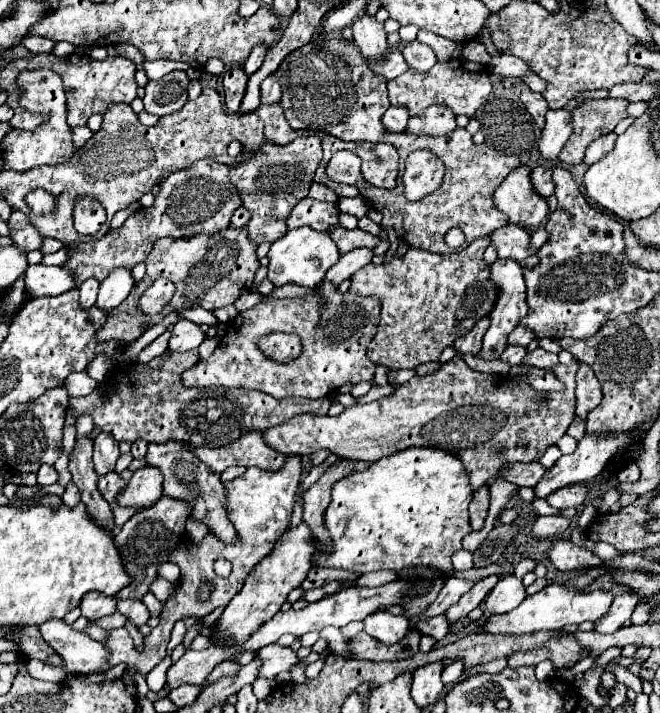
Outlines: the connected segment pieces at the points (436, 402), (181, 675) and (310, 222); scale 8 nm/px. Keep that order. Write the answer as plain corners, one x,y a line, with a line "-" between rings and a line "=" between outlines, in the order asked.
454,356
450,362
442,364
436,372
426,376
414,376
410,382
402,384
394,394
364,404
364,406
350,406
340,416
296,416
288,424
280,424
276,428
270,428
264,432
266,442
270,448
284,452
284,454
300,454
308,456
320,448
330,450
332,454
340,458
350,460
364,460
364,462
376,462
388,454
396,454
400,450
406,450
408,446
432,446
446,452
452,452
458,456
470,476
470,484
474,490
484,486
490,478
496,476
496,472
506,462
540,462
548,446
554,446
564,434
568,424
575,418
575,376
576,362
570,366
566,364
554,364
550,370
554,376
564,384
564,390
560,392
538,392
526,382
514,382
508,376
498,374
482,374
474,372
466,366
466,362
460,356
=
214,644
202,652
188,650
176,664
170,666
166,686
176,688
182,684
206,684
206,676
232,654
234,652
228,652
228,648
220,644
=
304,198
296,204
288,218
288,228
298,228
298,226
310,226
318,232
326,232
328,226
338,224
338,206
332,202
318,202
312,198

